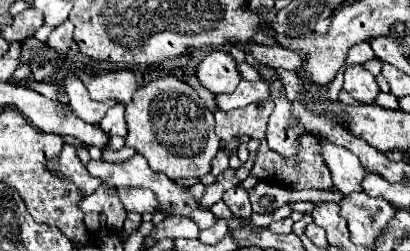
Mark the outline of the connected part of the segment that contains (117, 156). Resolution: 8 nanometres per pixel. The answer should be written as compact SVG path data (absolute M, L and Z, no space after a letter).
M121 148L121 150L103 150L103 158L107 162L125 162L129 156L133 156L135 150L133 148Z

